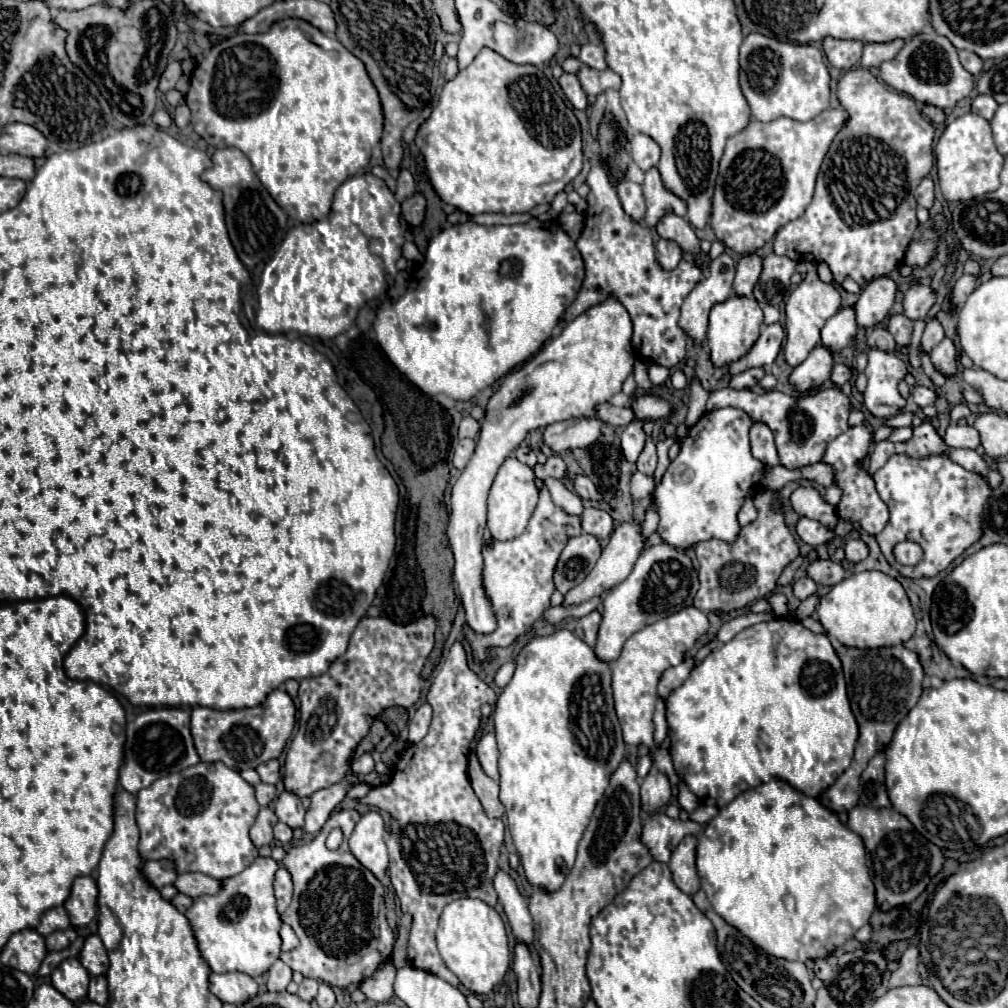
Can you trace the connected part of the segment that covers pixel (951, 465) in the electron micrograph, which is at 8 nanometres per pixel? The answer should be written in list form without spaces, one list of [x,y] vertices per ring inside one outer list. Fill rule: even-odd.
[[[893,454],[885,462],[885,466],[879,468],[873,474],[873,480],[875,480],[875,486],[877,486],[877,494],[889,506],[889,514],[891,514],[889,524],[875,538],[879,542],[879,548],[881,548],[883,556],[887,558],[887,562],[901,576],[905,576],[905,578],[933,578],[939,572],[943,572],[955,558],[959,558],[969,546],[973,546],[981,538],[983,508],[985,508],[985,502],[989,500],[993,490],[989,488],[989,484],[979,474],[967,472],[965,468],[961,468],[959,464],[949,460],[949,456],[933,454],[933,456],[927,456],[927,458],[911,458],[911,456],[905,456],[905,454]],[[901,540],[913,540],[913,542],[921,544],[923,560],[917,566],[901,566],[891,556],[891,544],[897,544]]]

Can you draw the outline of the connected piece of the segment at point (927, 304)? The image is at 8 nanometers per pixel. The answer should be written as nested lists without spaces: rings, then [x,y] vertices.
[[[913,284],[903,300],[903,312],[911,320],[921,320],[935,306],[937,292],[927,284]]]

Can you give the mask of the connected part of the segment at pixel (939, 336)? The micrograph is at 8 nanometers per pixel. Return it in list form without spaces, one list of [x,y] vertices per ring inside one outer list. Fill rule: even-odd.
[[[931,320],[927,326],[925,326],[925,332],[923,332],[923,338],[921,338],[921,350],[923,352],[931,352],[941,340],[945,338],[945,334],[943,334],[943,328],[941,328],[941,324],[939,324],[939,320]]]

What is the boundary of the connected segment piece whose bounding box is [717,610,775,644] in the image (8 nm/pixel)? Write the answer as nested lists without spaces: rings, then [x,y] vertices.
[[[763,612],[763,614],[741,614],[729,622],[725,622],[721,628],[719,628],[719,634],[717,634],[717,640],[719,642],[729,642],[733,636],[737,636],[741,630],[753,626],[753,624],[759,624],[759,622],[769,622],[773,620],[773,612]]]

